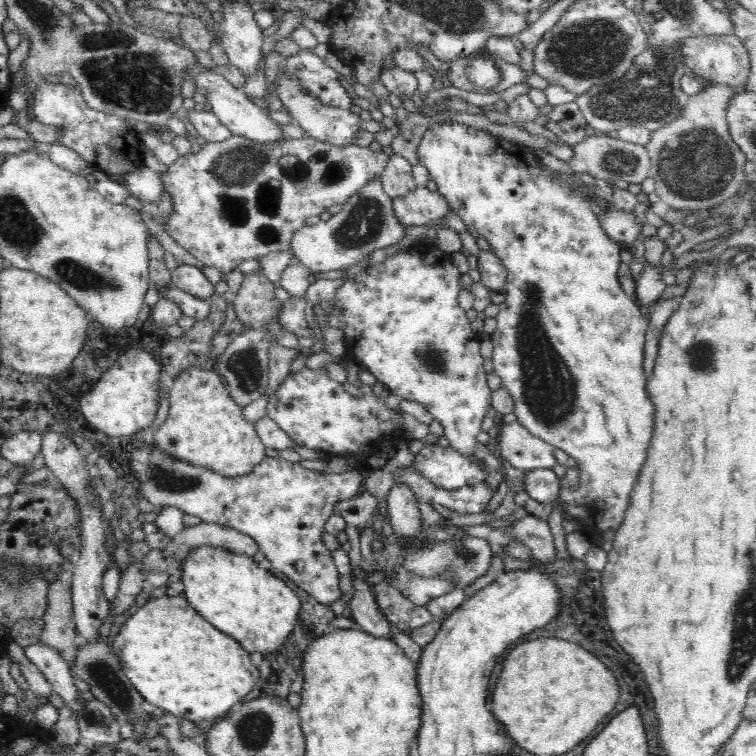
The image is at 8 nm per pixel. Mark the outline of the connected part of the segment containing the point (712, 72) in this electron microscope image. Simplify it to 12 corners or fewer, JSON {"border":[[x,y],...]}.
{"border":[[735,34],[678,46],[699,80],[740,86],[750,57]]}

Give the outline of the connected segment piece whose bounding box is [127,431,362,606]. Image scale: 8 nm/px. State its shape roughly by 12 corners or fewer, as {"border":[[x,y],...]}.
{"border":[[143,434],[128,473],[156,508],[234,528],[320,604],[344,595],[324,524],[358,470],[280,456],[227,477]]}

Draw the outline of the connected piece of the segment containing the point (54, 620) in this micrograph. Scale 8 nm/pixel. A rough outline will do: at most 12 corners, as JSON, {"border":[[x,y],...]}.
{"border":[[50,582],[48,609],[38,644],[56,648],[74,666],[71,594]]}

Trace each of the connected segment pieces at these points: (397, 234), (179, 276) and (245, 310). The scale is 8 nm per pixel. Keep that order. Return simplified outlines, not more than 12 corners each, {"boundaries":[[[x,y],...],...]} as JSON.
{"boundaries":[[[380,177],[291,238],[314,273],[349,269],[400,242]],[[172,266],[176,288],[206,300],[214,283],[196,266]],[[263,273],[248,274],[234,294],[236,319],[266,329],[283,305]]]}

